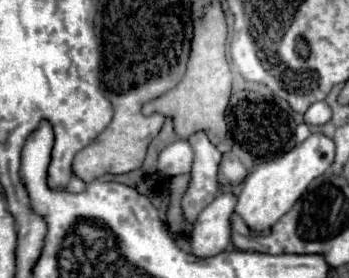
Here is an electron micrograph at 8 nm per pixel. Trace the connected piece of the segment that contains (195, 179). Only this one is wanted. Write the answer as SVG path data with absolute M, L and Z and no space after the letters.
M205 133L191 135L187 141L195 151L195 161L191 169L191 183L183 197L183 211L185 217L193 223L197 215L217 197L217 167L221 161L221 153L205 137Z

